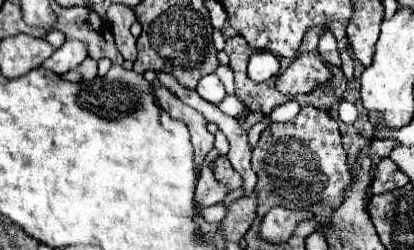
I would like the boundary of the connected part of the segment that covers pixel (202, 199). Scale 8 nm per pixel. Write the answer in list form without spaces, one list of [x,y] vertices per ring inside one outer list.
[[[214,147],[206,156],[204,160],[204,167],[202,167],[202,175],[196,183],[196,191],[194,191],[194,197],[196,197],[196,207],[210,207],[210,205],[216,205],[220,203],[230,191],[226,189],[226,185],[218,183],[214,179],[214,173],[210,171],[209,163],[220,156],[219,151]]]

